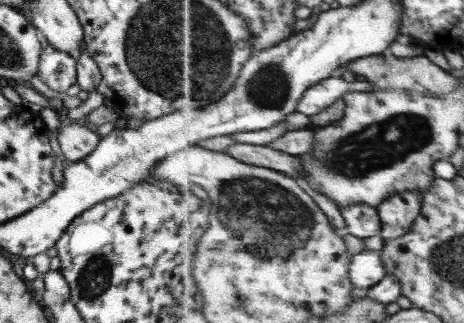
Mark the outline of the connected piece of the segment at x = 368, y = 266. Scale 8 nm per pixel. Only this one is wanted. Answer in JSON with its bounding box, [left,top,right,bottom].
[349,249,389,290]

